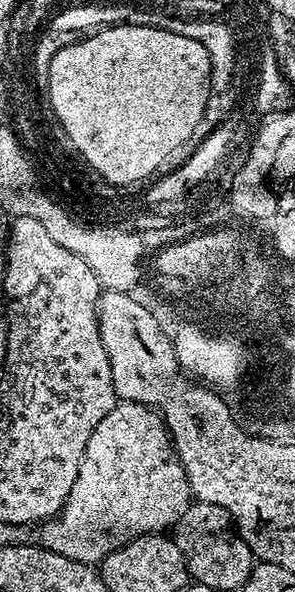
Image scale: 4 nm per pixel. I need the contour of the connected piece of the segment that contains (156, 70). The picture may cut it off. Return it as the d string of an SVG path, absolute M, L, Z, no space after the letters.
M125 24L107 26L83 37L81 40L71 41L69 46L62 46L54 56L52 56L50 68L50 96L52 108L55 109L56 116L68 132L72 144L76 144L78 157L89 169L98 173L106 182L110 182L114 188L130 188L133 182L142 182L145 178L150 178L154 173L161 171L165 164L165 158L174 149L180 149L192 130L200 121L200 116L205 113L205 101L208 100L210 88L210 61L208 52L204 44L196 44L196 40L188 40L188 36L176 36L176 32L164 32L160 28L151 26L127 26Z

